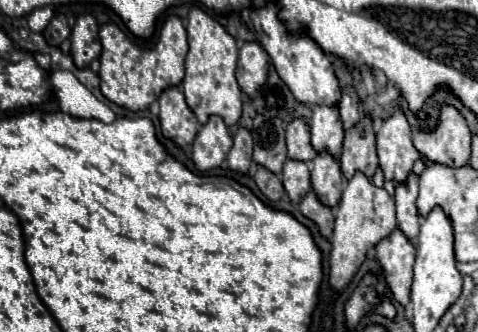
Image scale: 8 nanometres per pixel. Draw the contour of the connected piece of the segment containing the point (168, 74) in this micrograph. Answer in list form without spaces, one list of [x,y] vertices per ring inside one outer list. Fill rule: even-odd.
[[[178,17],[166,19],[166,23],[160,29],[158,41],[152,49],[144,49],[134,41],[130,41],[126,33],[114,23],[108,23],[100,29],[100,41],[102,41],[102,55],[100,55],[102,67],[98,73],[100,89],[102,95],[112,103],[126,107],[130,111],[144,111],[160,97],[164,89],[182,83],[188,41],[186,41],[186,29]]]

